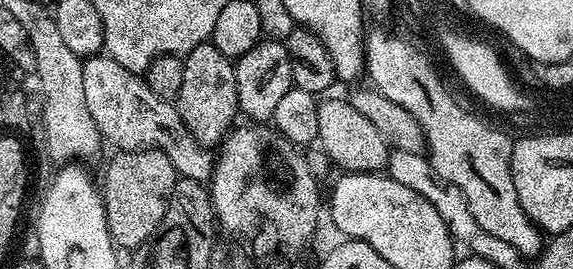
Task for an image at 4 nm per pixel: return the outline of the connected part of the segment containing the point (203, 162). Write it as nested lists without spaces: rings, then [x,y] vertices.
[[[99,53],[83,62],[82,87],[85,89],[86,107],[107,144],[116,145],[115,148],[121,152],[160,149],[174,164],[179,176],[205,183],[211,180],[215,169],[213,152],[200,146],[190,135],[173,102],[160,99],[143,76],[126,70],[110,56]]]

